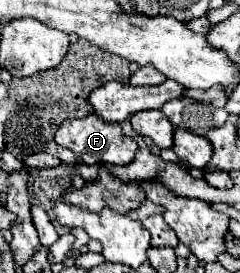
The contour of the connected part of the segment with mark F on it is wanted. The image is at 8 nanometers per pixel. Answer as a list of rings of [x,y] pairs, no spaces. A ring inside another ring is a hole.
[[[88,115],[82,119],[68,119],[60,125],[60,129],[56,131],[54,141],[66,149],[72,149],[76,153],[76,157],[84,163],[84,165],[94,165],[94,163],[112,163],[112,165],[128,165],[136,151],[138,145],[134,139],[126,137],[120,123],[108,123],[98,115]]]

